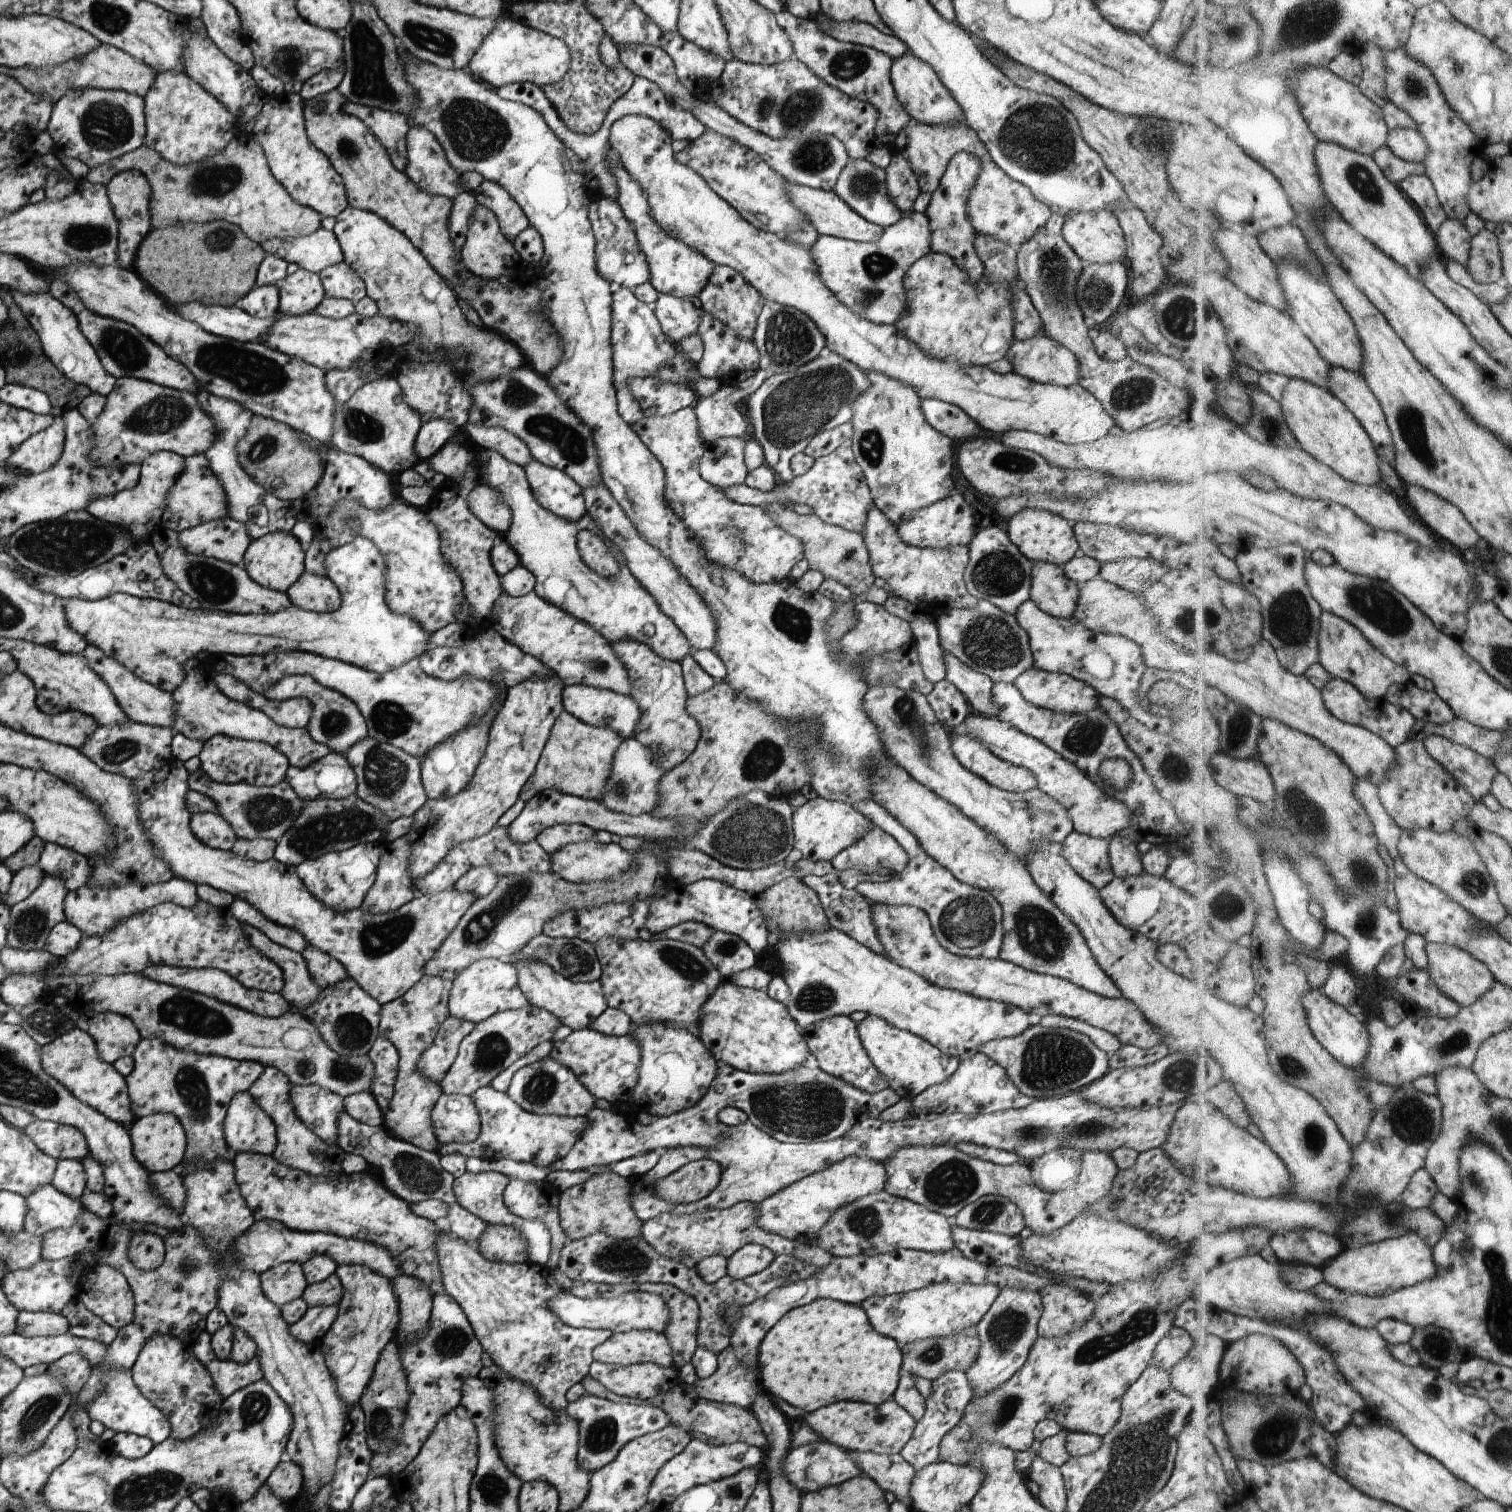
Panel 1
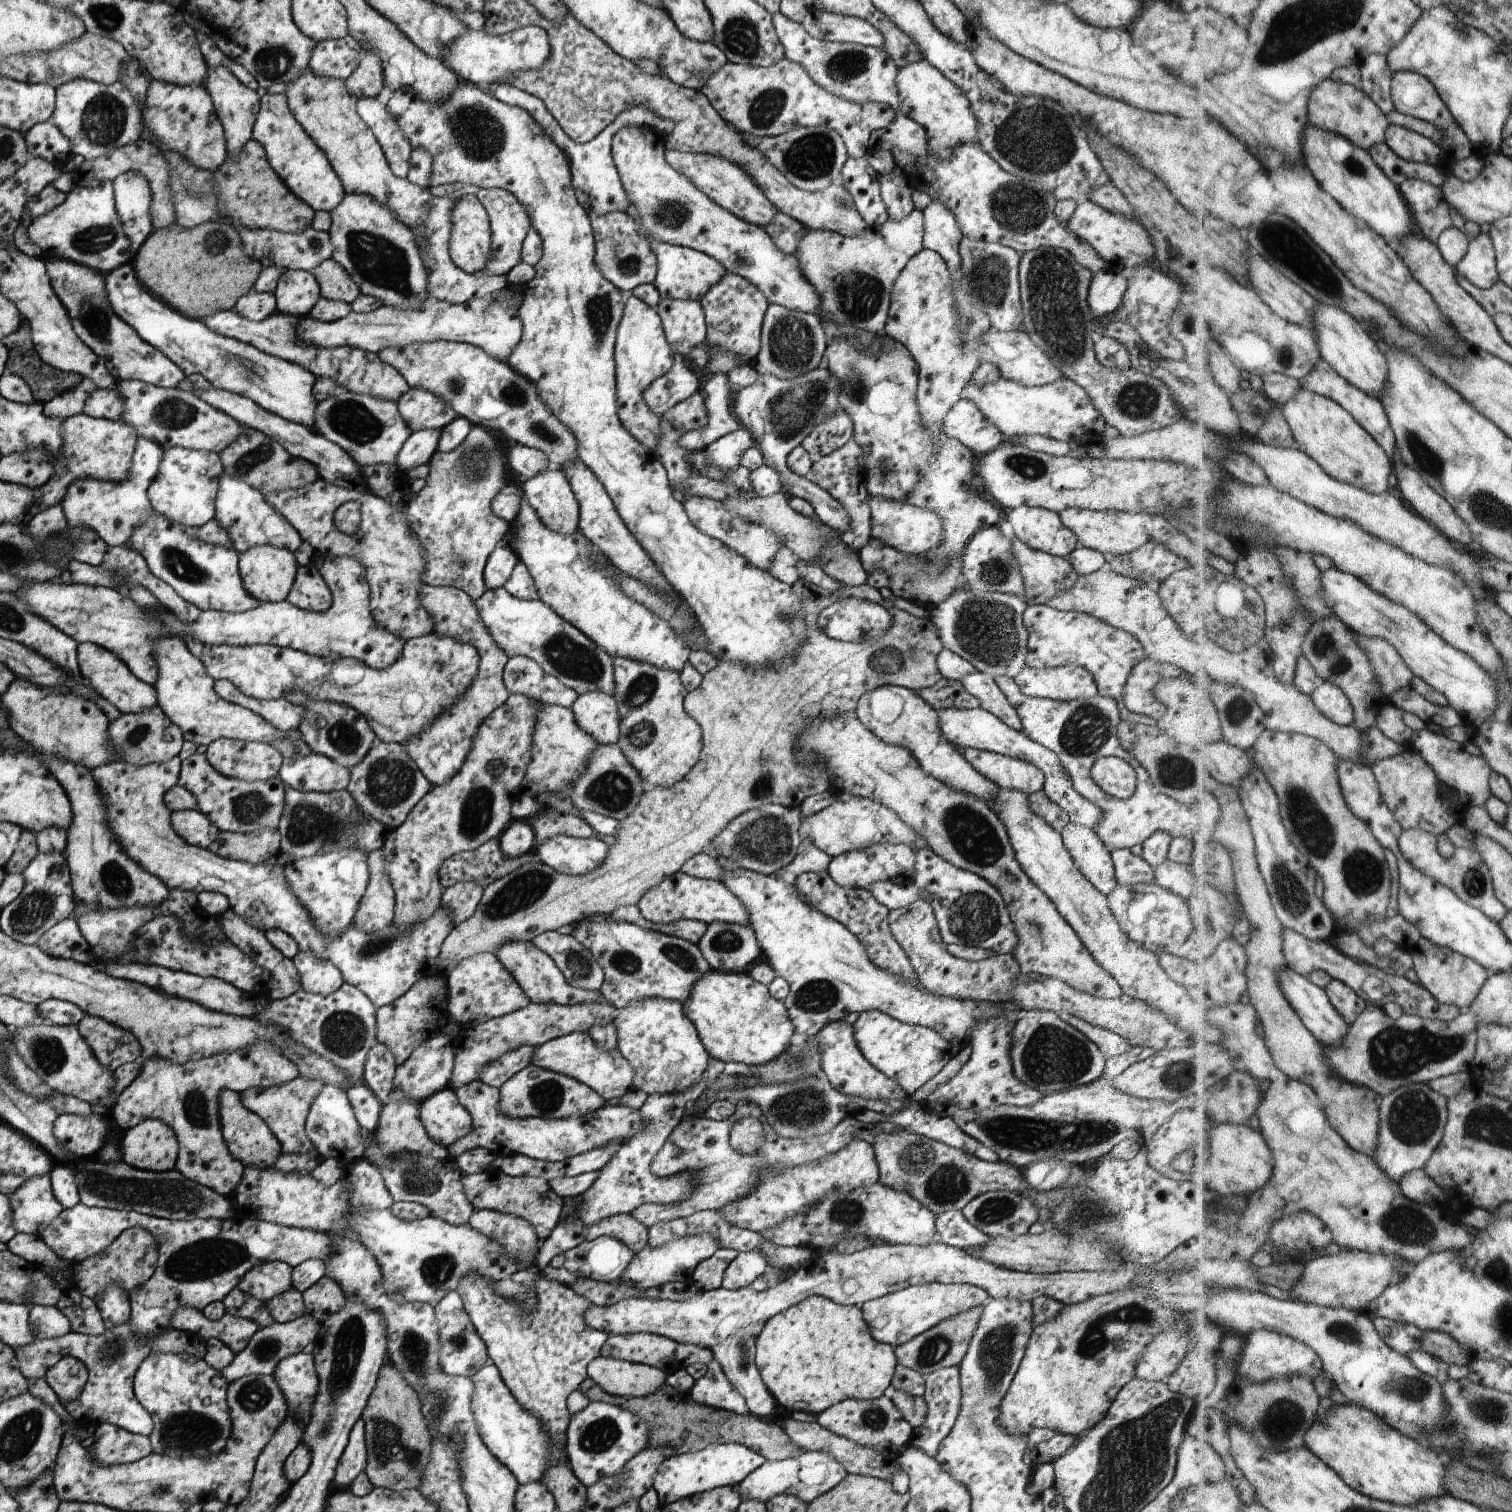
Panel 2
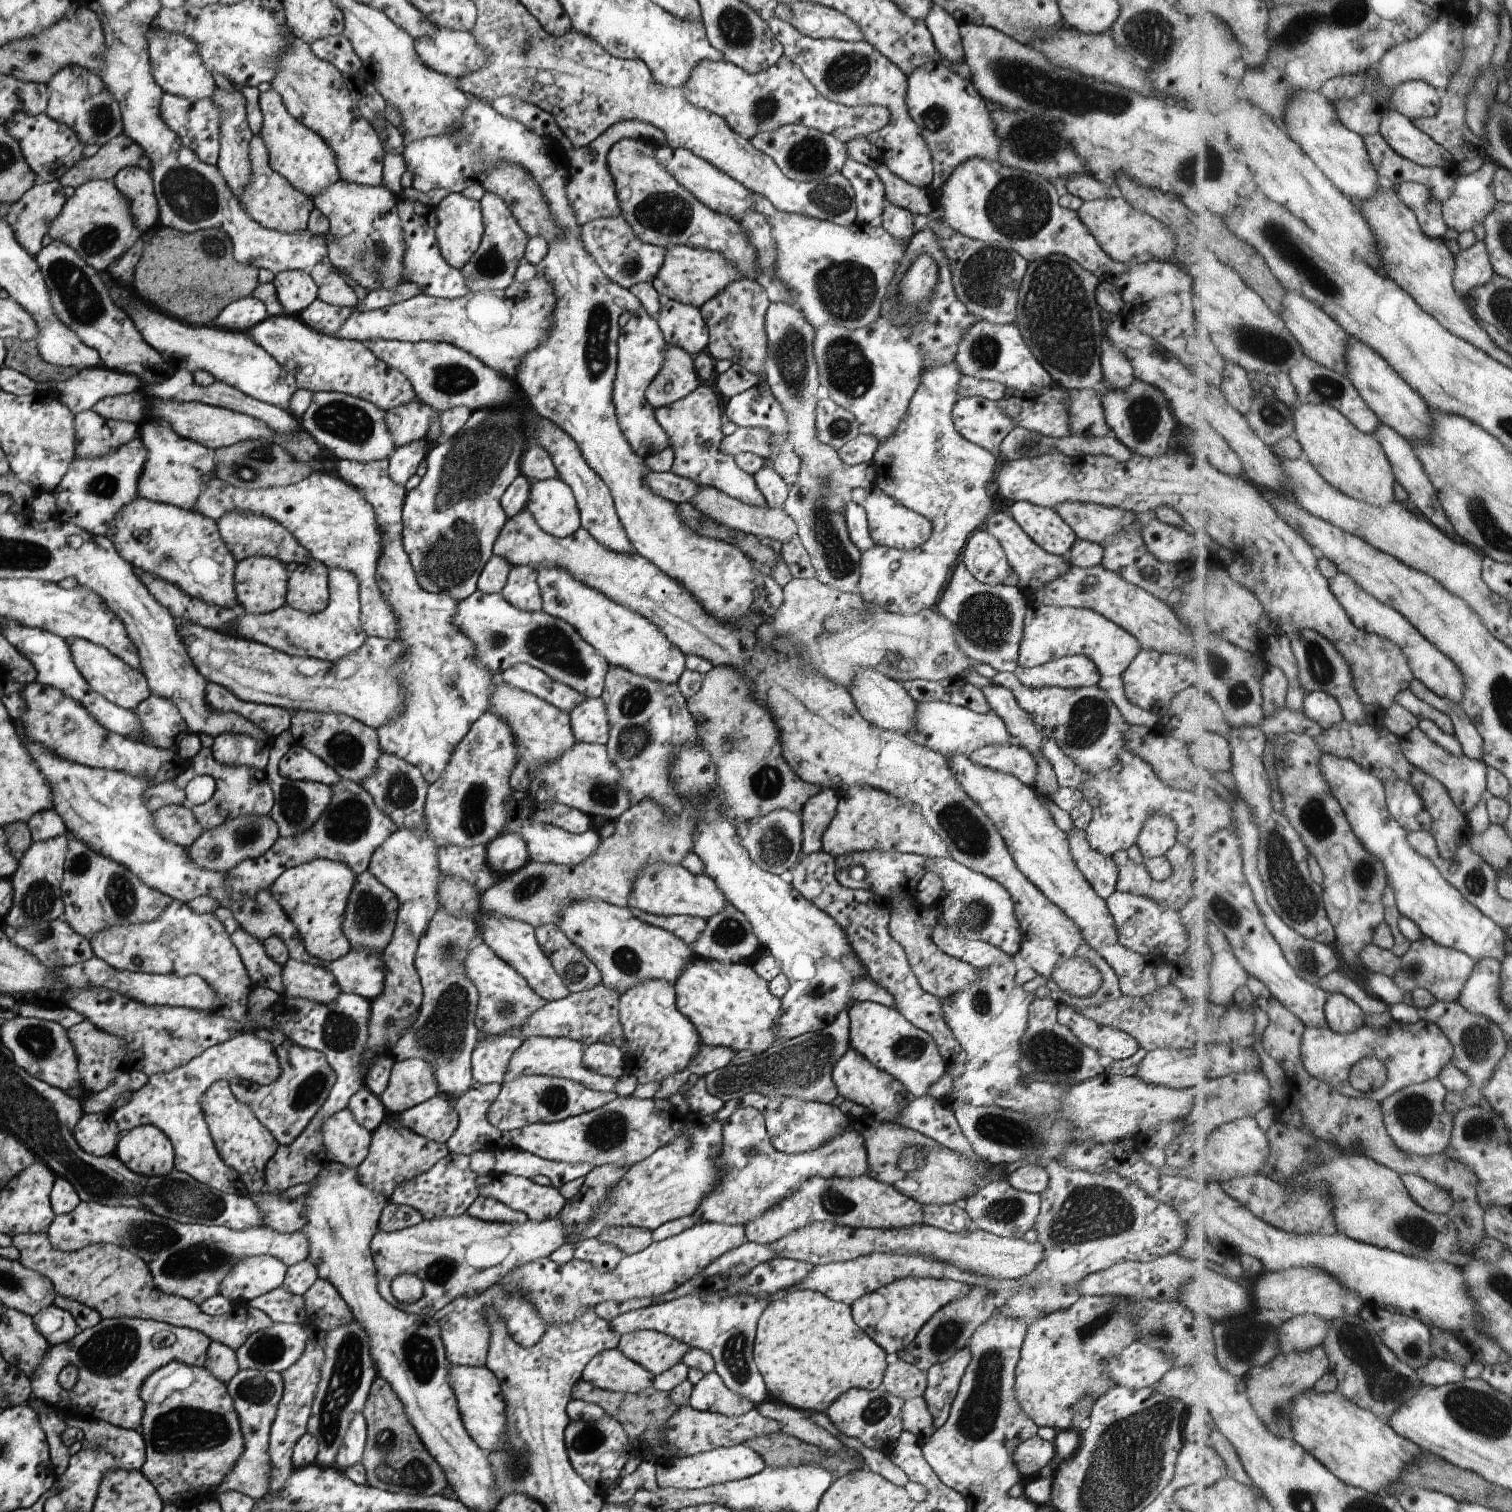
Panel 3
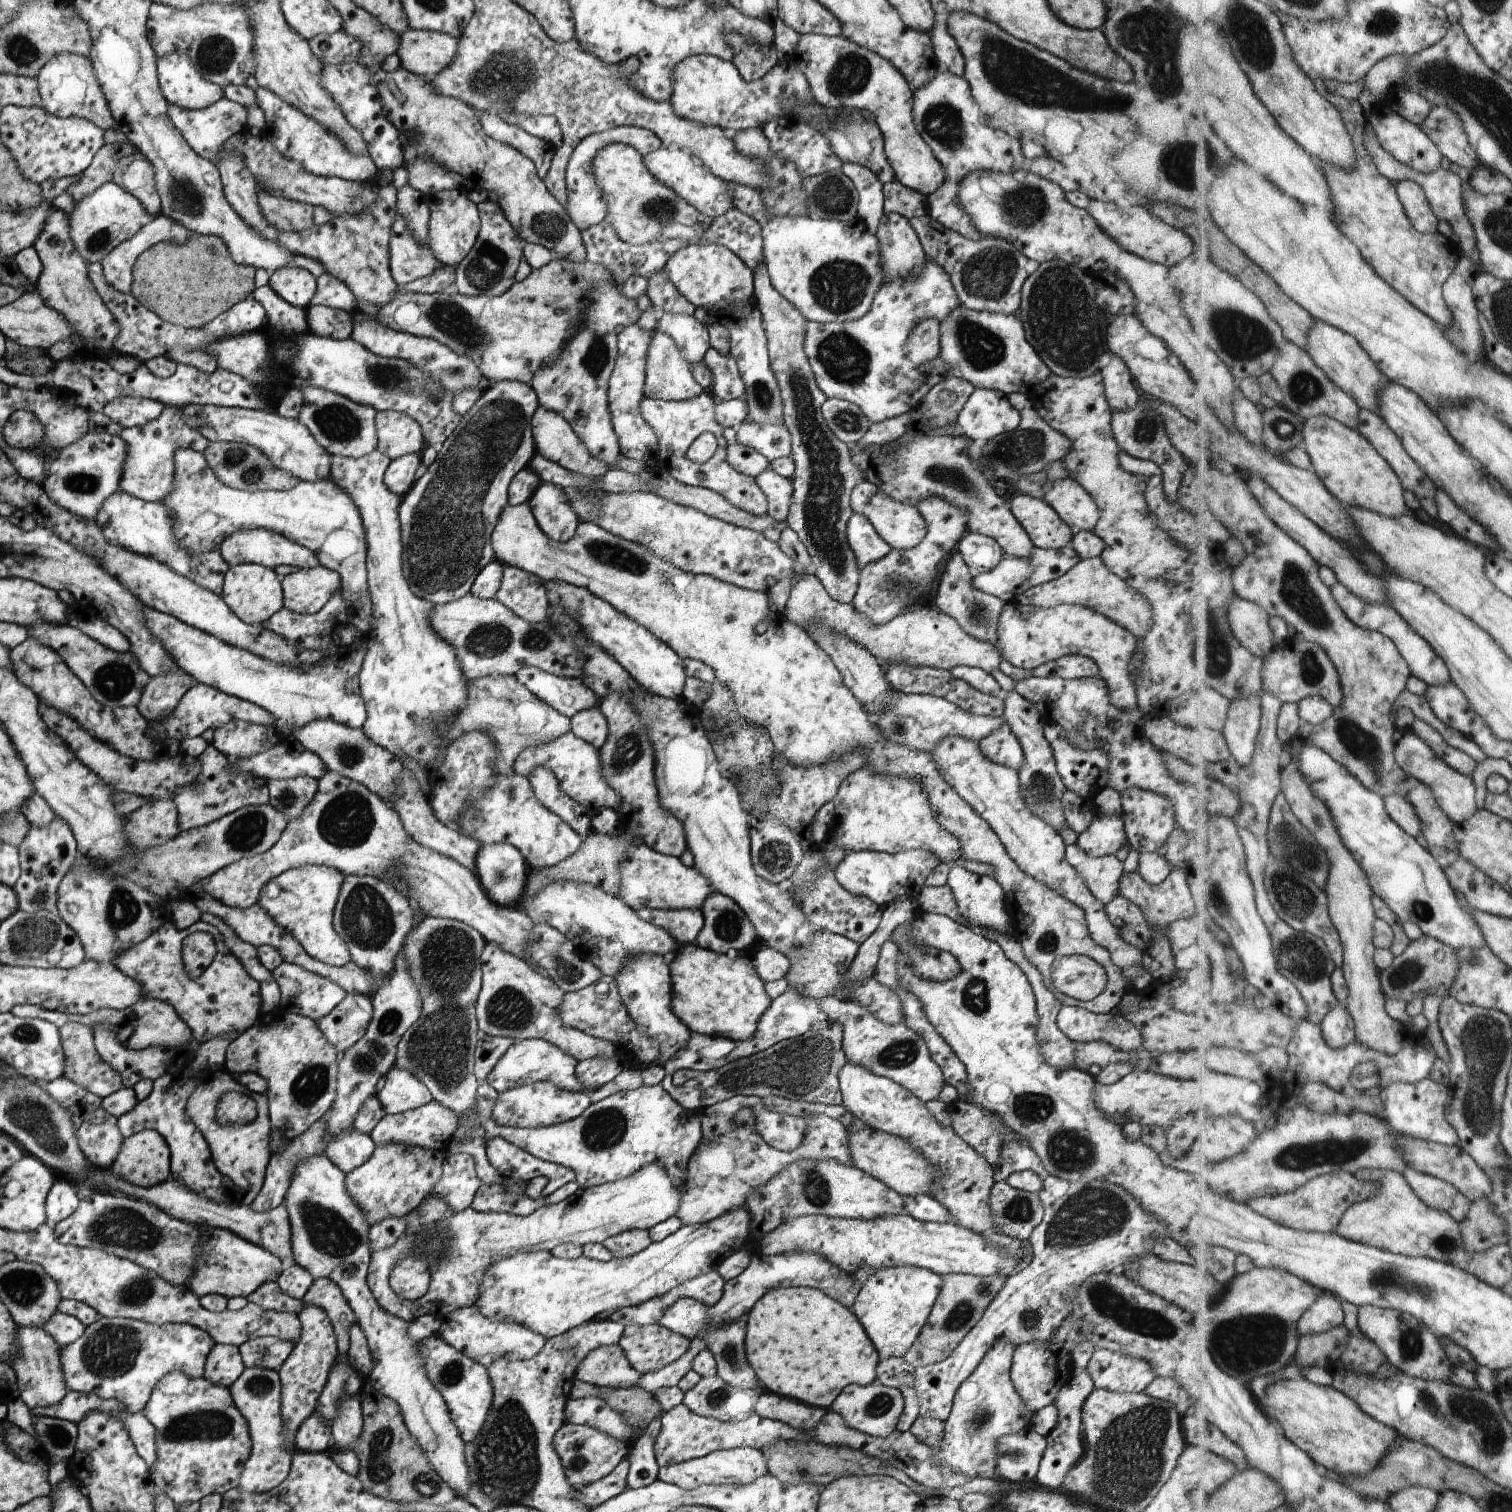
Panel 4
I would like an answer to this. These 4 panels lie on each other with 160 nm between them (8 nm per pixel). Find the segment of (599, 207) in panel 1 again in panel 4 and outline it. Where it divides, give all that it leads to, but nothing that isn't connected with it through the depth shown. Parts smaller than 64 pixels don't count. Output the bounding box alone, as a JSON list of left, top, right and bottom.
[580,220,682,287]

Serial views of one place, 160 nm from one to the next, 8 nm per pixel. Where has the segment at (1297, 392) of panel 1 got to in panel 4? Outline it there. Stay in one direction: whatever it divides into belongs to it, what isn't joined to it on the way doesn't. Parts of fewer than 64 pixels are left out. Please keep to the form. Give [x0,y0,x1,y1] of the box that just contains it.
[1305,415,1411,517]

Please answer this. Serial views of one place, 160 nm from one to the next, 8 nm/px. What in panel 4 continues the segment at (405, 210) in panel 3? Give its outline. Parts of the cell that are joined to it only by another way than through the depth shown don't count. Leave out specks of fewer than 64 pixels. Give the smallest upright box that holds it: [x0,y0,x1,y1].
[388,214,442,287]

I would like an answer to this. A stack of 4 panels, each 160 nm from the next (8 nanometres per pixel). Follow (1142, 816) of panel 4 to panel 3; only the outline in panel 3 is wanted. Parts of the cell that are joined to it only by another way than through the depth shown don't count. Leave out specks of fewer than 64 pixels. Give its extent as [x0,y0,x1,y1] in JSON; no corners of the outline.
[1134,813,1176,860]

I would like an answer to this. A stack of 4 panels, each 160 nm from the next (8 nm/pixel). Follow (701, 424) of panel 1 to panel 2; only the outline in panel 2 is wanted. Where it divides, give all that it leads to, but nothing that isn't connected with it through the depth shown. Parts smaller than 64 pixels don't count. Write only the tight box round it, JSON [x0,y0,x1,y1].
[677,372,740,451]

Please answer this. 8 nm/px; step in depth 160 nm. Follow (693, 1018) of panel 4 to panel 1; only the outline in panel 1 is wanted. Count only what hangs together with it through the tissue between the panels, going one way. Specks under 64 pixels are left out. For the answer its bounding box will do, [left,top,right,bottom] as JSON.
[695,980,809,1074]

